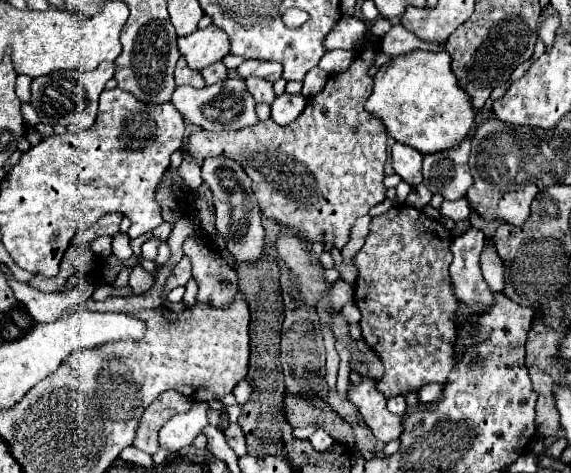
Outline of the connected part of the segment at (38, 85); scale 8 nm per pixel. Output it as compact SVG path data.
M101 62L93 72L77 72L77 70L65 70L65 72L51 72L47 76L39 76L31 82L31 104L37 110L37 114L43 118L43 124L55 126L55 124L77 124L83 130L89 130L93 126L97 116L97 104L99 94L105 90L107 80L111 80L115 74L113 62Z

